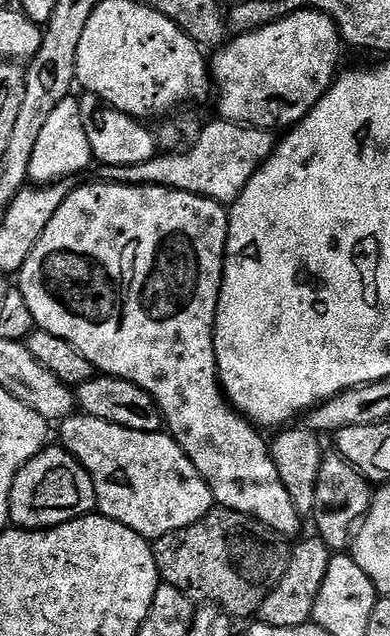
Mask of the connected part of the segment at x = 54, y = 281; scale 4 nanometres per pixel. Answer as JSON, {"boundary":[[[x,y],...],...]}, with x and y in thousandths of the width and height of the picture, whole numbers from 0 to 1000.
{"boundary":[[[249,288],[221,289],[213,296],[192,294],[174,305],[174,311],[164,311],[154,330],[133,336],[133,349],[113,355],[113,368],[103,368],[103,381],[82,387],[82,399],[72,399],[72,412],[62,412],[56,426],[44,436],[44,451],[56,454],[62,475],[72,475],[72,487],[82,487],[90,511],[110,522],[144,525],[144,531],[164,531],[164,538],[185,538],[185,544],[195,544],[195,550],[205,550],[205,557],[215,557],[215,563],[226,563],[226,569],[236,569],[241,580],[259,590],[305,591],[359,607],[359,613],[390,619],[400,638],[410,638],[415,646],[423,678],[456,697],[462,708],[482,714],[492,733],[503,733],[503,739],[544,770],[551,794],[592,799],[600,805],[621,805],[628,811],[656,814],[679,830],[695,830],[700,836],[715,836],[721,843],[762,844],[764,829],[779,824],[779,818],[764,810],[759,796],[749,796],[749,783],[738,770],[728,770],[728,758],[718,758],[708,726],[697,726],[692,719],[690,697],[679,690],[672,693],[674,681],[654,668],[626,664],[626,656],[582,629],[569,604],[559,599],[549,549],[549,502],[569,454],[569,421],[579,417],[579,376],[590,360],[582,329],[549,314],[438,296],[367,289]]]}

